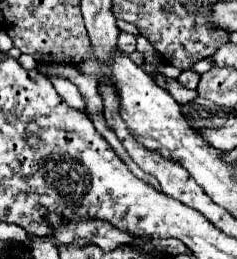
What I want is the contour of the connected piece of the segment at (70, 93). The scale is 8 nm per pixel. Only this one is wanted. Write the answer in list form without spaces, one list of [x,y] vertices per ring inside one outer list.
[[[49,77],[49,79],[51,79],[51,83],[53,83],[53,87],[57,89],[57,93],[67,101],[67,105],[85,111],[85,103],[83,103],[83,99],[81,99],[77,87],[75,87],[71,81],[61,79],[61,77]]]

